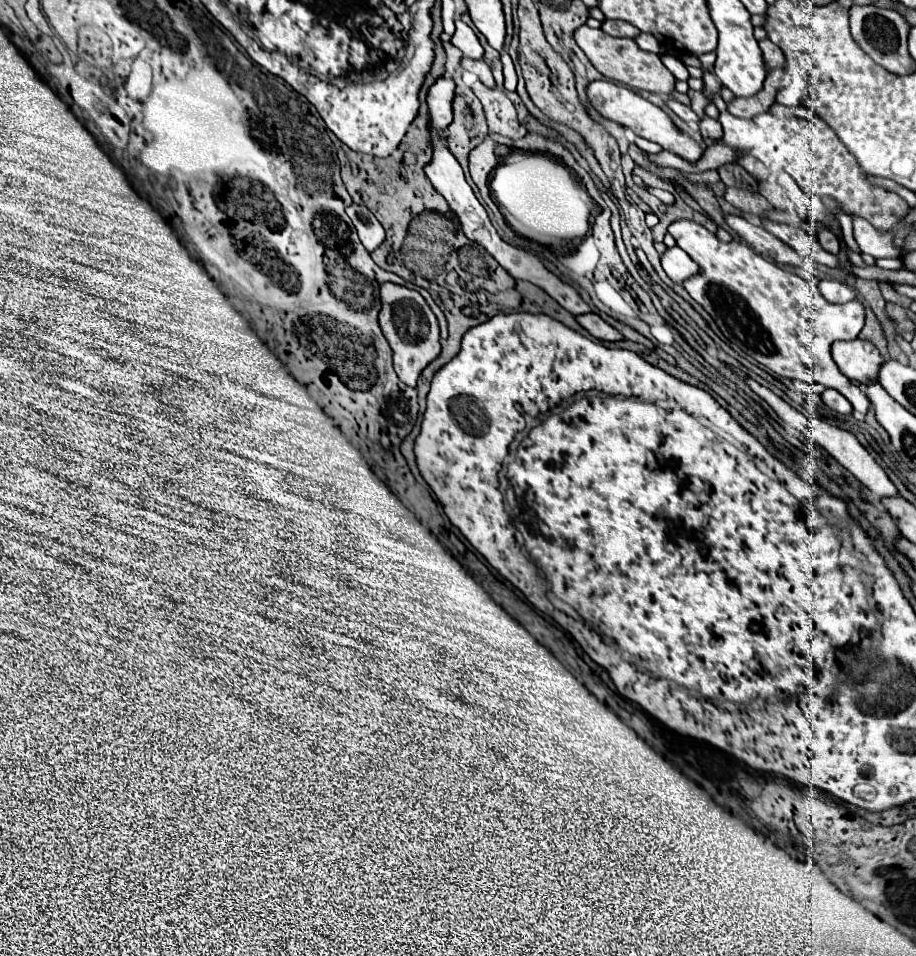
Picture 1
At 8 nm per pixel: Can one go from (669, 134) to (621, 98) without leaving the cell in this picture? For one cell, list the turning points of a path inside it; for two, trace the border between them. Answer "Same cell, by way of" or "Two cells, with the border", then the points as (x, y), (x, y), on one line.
Same cell, by way of (642, 121)

